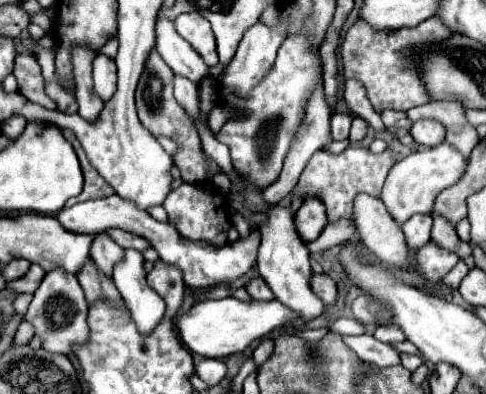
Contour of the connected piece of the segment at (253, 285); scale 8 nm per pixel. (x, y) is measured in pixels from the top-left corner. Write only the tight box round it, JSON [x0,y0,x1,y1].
[246,276,274,300]

